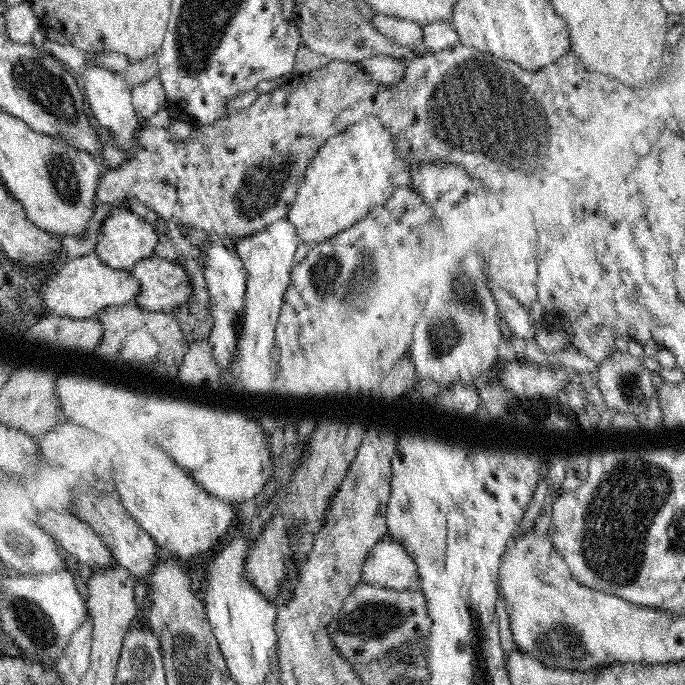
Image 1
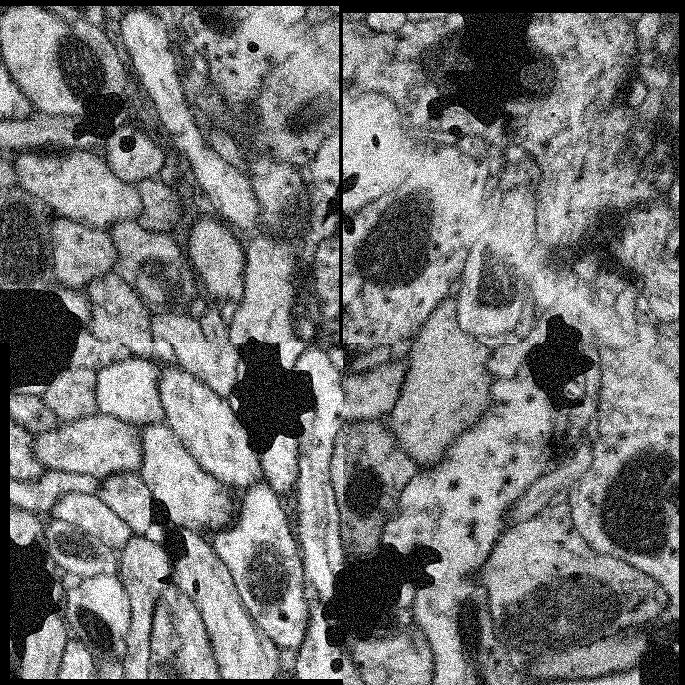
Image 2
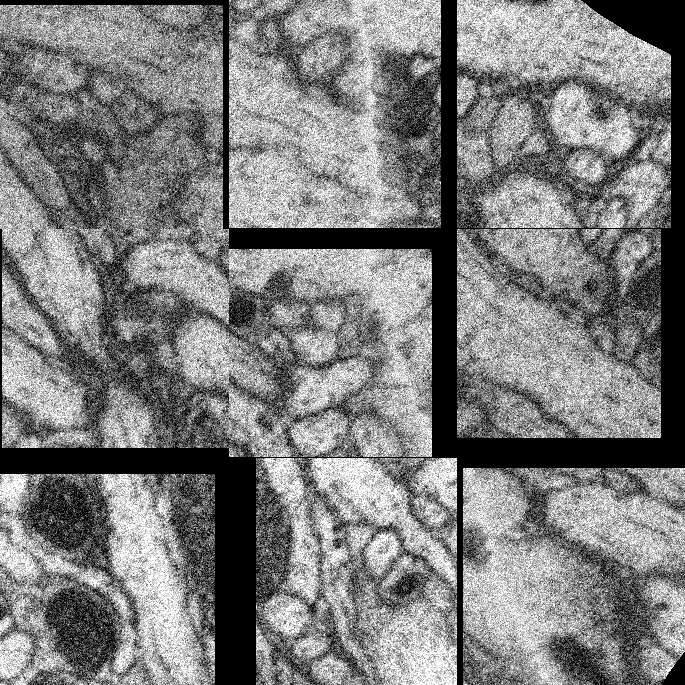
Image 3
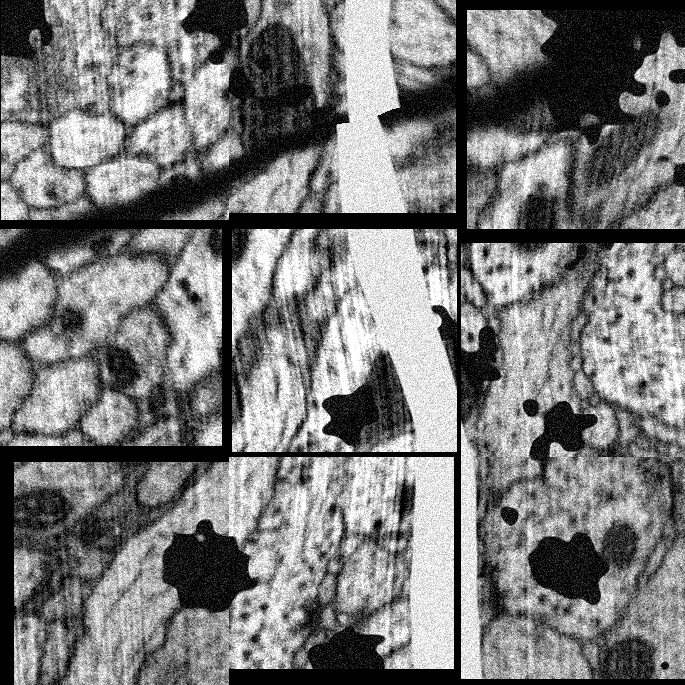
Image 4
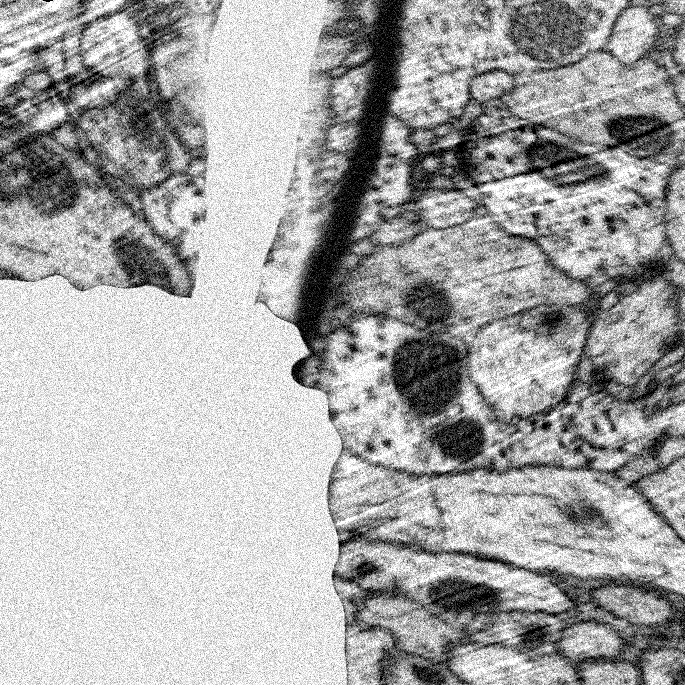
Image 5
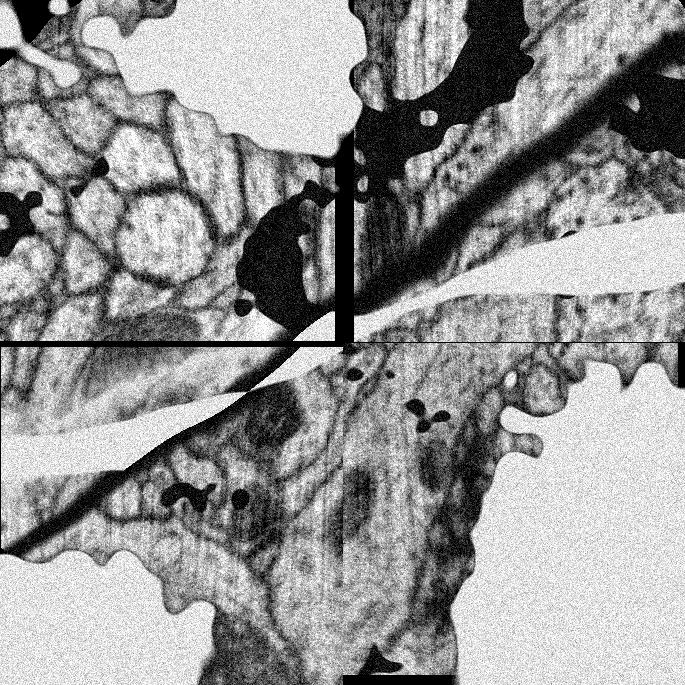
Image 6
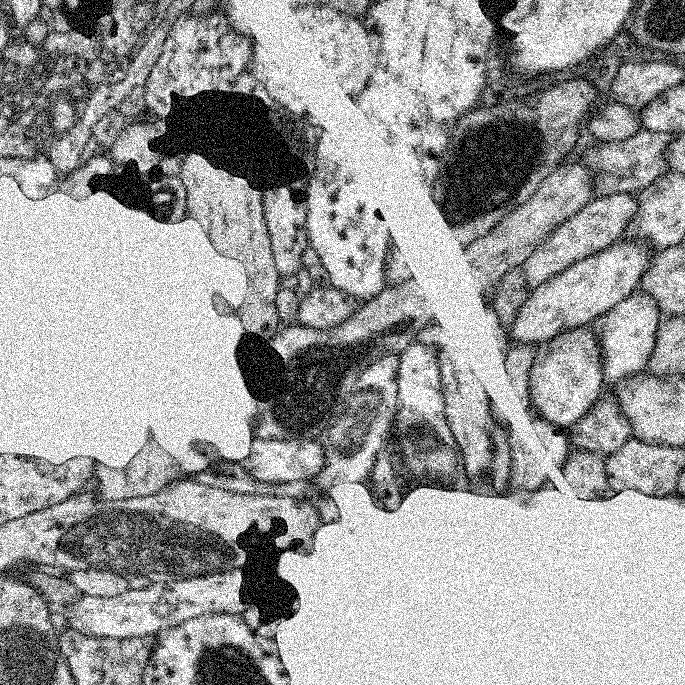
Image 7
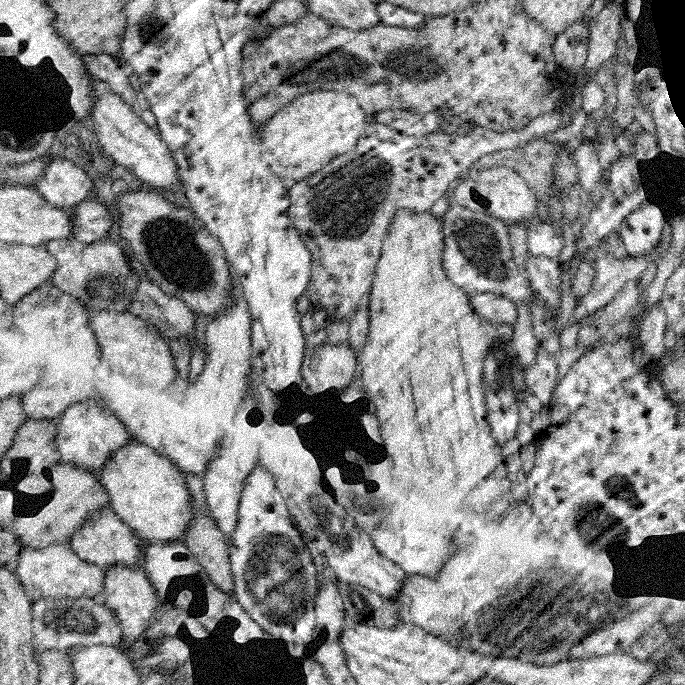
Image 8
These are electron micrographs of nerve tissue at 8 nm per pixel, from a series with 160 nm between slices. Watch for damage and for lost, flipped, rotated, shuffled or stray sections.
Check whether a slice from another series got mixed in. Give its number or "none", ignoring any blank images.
3

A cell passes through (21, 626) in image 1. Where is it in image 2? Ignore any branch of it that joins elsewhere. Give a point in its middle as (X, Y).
(99, 613)

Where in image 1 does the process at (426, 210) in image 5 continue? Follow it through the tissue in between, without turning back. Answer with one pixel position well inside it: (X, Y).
(514, 264)

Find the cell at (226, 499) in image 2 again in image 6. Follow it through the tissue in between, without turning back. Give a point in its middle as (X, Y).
(168, 241)

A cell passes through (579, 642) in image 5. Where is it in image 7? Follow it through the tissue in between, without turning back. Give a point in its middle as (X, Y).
(614, 122)

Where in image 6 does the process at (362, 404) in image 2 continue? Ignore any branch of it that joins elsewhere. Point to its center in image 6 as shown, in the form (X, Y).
(379, 212)

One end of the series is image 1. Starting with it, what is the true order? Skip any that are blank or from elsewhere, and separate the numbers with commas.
1, 2, 8, 7, 6, 4, 5

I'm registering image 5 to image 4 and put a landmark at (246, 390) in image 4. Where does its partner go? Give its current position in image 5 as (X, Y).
(483, 542)

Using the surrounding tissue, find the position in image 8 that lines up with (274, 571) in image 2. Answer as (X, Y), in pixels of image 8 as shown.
(281, 576)

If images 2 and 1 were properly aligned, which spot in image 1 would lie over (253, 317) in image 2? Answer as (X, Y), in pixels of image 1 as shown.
(238, 382)

